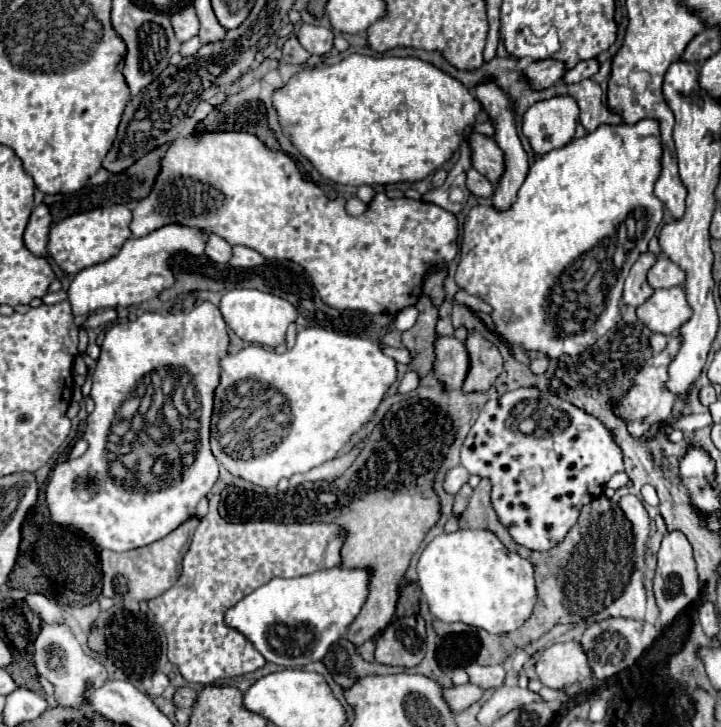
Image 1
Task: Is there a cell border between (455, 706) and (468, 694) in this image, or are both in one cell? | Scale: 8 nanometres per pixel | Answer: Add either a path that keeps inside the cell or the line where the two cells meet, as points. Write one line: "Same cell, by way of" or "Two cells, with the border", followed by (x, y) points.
Same cell, by way of (461, 700)

